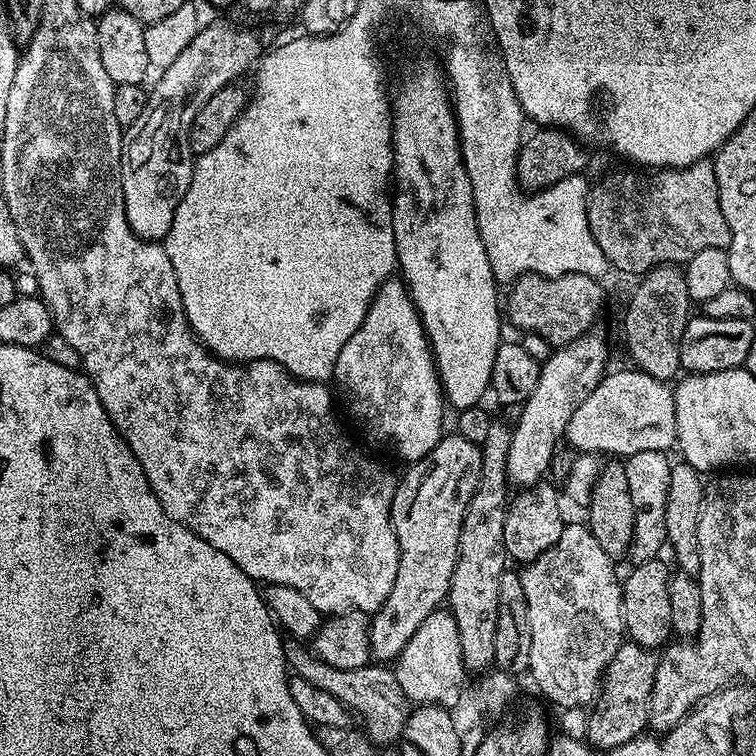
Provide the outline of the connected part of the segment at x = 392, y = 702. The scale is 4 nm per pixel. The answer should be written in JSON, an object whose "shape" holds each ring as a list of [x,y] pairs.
{"shape":[[[289,639],[285,643],[284,660],[288,663],[292,676],[306,678],[306,682],[318,686],[318,690],[326,690],[330,694],[334,694],[334,698],[347,704],[358,717],[359,723],[360,720],[364,723],[360,724],[373,745],[392,746],[399,741],[400,731],[403,730],[404,723],[408,721],[410,701],[398,686],[398,678],[391,667],[369,666],[356,668],[353,672],[338,670],[334,666],[322,662],[322,658],[318,658],[311,647],[294,639]]]}

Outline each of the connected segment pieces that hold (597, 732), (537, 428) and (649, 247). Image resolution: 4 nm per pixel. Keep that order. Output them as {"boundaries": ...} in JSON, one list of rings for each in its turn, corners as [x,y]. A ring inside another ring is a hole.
{"boundaries":[[[[625,642],[616,651],[614,658],[610,658],[608,669],[600,681],[600,695],[597,696],[594,707],[587,713],[586,740],[593,749],[601,748],[604,754],[611,753],[613,748],[637,739],[645,731],[648,724],[648,693],[652,687],[654,668],[653,661],[648,661],[648,656],[649,653],[642,646]]],[[[597,334],[579,336],[574,342],[555,349],[541,363],[538,386],[534,394],[525,400],[519,409],[520,417],[512,428],[512,441],[508,455],[508,479],[521,489],[539,484],[549,475],[548,467],[557,448],[569,431],[574,410],[594,394],[606,375],[608,364],[608,344]],[[605,367],[605,368],[604,368]]],[[[711,159],[699,160],[685,168],[662,168],[649,172],[644,170],[628,171],[632,172],[616,172],[613,176],[602,177],[597,184],[595,181],[588,189],[588,201],[586,202],[586,218],[590,226],[590,234],[594,236],[594,242],[598,242],[602,254],[606,254],[608,263],[613,269],[617,268],[620,272],[629,272],[633,278],[639,278],[650,269],[657,268],[659,264],[669,263],[683,266],[688,263],[690,258],[694,258],[694,254],[698,254],[702,250],[714,250],[715,248],[727,250],[730,246],[730,226],[726,226],[726,218],[722,214],[722,206],[718,202],[718,180],[714,178],[714,166]]]]}

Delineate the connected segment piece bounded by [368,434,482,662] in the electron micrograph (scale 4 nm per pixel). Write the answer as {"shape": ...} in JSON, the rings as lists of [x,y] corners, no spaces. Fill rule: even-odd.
{"shape":[[[445,434],[441,436],[440,441],[434,446],[434,450],[430,454],[426,454],[420,460],[415,461],[409,468],[412,469],[404,477],[402,475],[399,477],[396,485],[396,493],[394,494],[394,502],[392,503],[392,529],[398,538],[398,550],[400,551],[400,557],[398,558],[398,578],[394,578],[394,590],[390,590],[390,598],[386,598],[386,602],[382,602],[382,606],[377,612],[371,613],[370,623],[368,625],[372,655],[380,662],[395,661],[396,657],[400,655],[400,652],[406,646],[406,642],[410,642],[410,638],[414,638],[414,630],[418,630],[418,626],[422,626],[422,622],[426,622],[426,618],[430,618],[430,614],[437,611],[448,599],[450,578],[454,574],[454,566],[458,558],[458,538],[462,534],[462,518],[466,514],[466,506],[470,506],[470,498],[474,498],[474,490],[478,486],[478,478],[482,470],[480,444],[477,441],[467,440],[464,436]]]}

